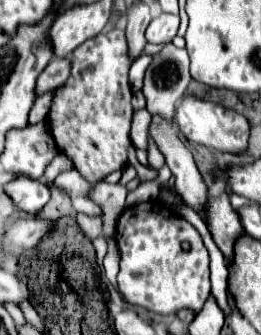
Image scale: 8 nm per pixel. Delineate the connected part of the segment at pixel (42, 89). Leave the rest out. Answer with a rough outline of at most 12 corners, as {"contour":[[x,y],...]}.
{"contour":[[67,59],[47,63],[37,79],[35,95],[57,89],[67,79]]}

